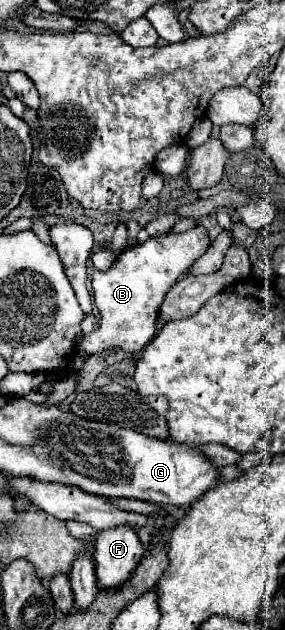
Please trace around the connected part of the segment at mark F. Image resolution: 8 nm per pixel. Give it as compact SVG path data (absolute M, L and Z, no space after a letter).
M131 525L97 531L93 553L97 565L97 585L123 585L123 577L135 569L135 563L139 563L143 553L145 547Z

